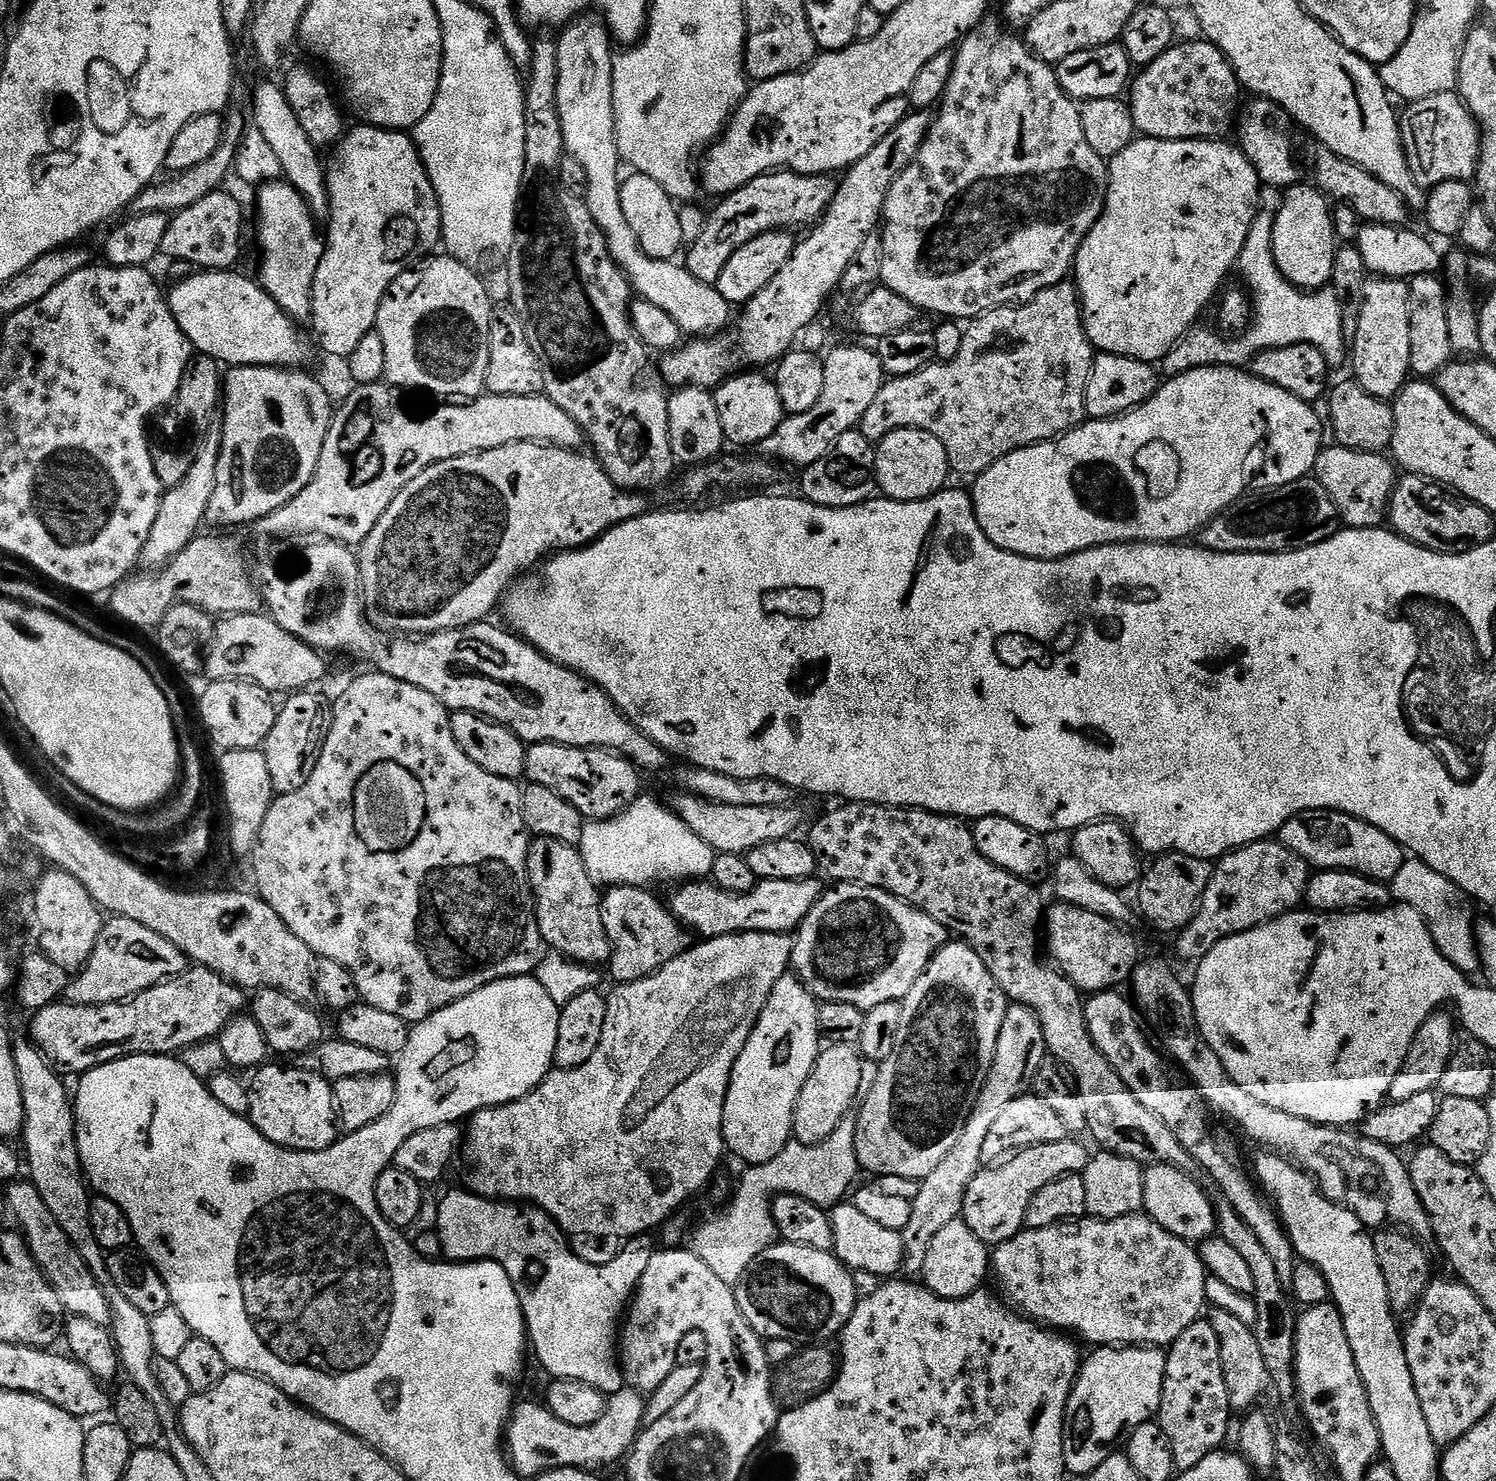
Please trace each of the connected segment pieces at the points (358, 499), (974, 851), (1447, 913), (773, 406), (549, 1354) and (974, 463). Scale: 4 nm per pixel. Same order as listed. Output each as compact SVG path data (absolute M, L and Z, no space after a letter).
M387 383L361 384L351 390L344 405L335 409L314 478L310 478L306 490L274 514L257 520L255 531L265 532L268 538L323 538L359 546L396 495L431 464L523 440L573 450L586 440L578 422L543 394L481 394L467 402L441 403L444 405L433 416L415 420L404 413L396 401L397 393Z
M857 800L844 802L839 806L841 808L832 808L825 816L818 817L808 836L806 835L806 843L812 848L817 869L821 873L825 872L832 882L861 884L867 888L889 892L899 900L905 900L913 908L930 914L930 918L934 918L934 922L938 922L949 934L969 944L974 954L982 958L986 970L990 970L994 982L998 982L1009 1001L1013 1004L1024 1004L1038 1018L1046 1038L1048 1056L1070 1073L1075 1091L1086 1110L1087 1135L1092 1135L1100 1143L1101 1149L1122 1158L1131 1158L1145 1166L1165 1164L1189 1174L1195 1173L1197 1162L1184 1149L1182 1142L1178 1142L1174 1130L1170 1130L1170 1126L1166 1126L1166 1122L1162 1122L1158 1114L1146 1110L1146 1106L1142 1106L1142 1102L1138 1102L1138 1098L1130 1094L1126 1082L1118 1078L1114 1066L1110 1066L1102 1050L1094 1046L1090 1030L1086 1030L1085 997L1080 989L1074 987L1060 969L1042 955L1042 913L1046 903L1044 904L1039 890L1035 888L1037 885L982 858L978 846L974 846L971 827L961 817L943 816L921 808L895 808Z
M1415 858L1405 859L1398 874L1394 874L1390 887L1392 899L1396 904L1408 904L1420 912L1424 921L1428 923L1428 929L1438 950L1442 950L1442 954L1459 972L1465 974L1480 972L1480 955L1476 949L1474 919L1472 920L1467 906L1464 905L1466 900L1462 889L1454 886L1450 878L1442 878L1438 870L1430 870L1430 866Z
M744 370L733 374L715 389L714 395L718 406L718 418L722 422L722 434L729 445L737 444L737 449L748 450L758 446L784 420L786 415L782 406L782 398L778 398L778 386L775 379L759 376L759 371Z
M471 1190L464 1192L452 1192L436 1208L436 1224L434 1231L442 1242L444 1256L452 1262L467 1262L469 1260L493 1260L510 1274L510 1282L514 1282L514 1290L518 1294L518 1302L524 1311L524 1327L527 1339L530 1341L530 1348L536 1351L536 1360L549 1372L552 1380L577 1380L586 1382L586 1386L594 1386L594 1390L603 1392L605 1397L610 1397L618 1390L625 1388L623 1370L621 1368L621 1357L618 1355L618 1337L622 1332L622 1317L625 1315L626 1306L631 1305L632 1297L636 1294L636 1287L642 1282L642 1274L646 1274L646 1266L650 1266L650 1258L654 1251L652 1245L653 1237L645 1234L634 1236L623 1245L624 1249L617 1251L608 1264L591 1264L573 1252L572 1245L569 1244L567 1236L563 1230L549 1218L544 1211L535 1206L529 1206L523 1202L505 1202L502 1200L488 1200L485 1196L478 1196Z
M1075 283L1055 284L1046 290L1042 290L1033 300L1006 308L992 308L989 312L983 312L980 316L975 317L964 328L962 350L958 350L958 354L954 354L954 358L927 364L925 368L914 374L885 379L882 390L878 390L878 395L875 396L873 404L866 409L866 414L862 414L862 422L858 431L867 440L879 442L886 438L886 434L894 434L894 430L902 430L903 428L926 430L930 434L934 434L934 438L938 438L938 442L942 442L942 446L946 446L948 466L953 473L961 472L962 475L968 476L967 478L975 478L990 466L994 466L994 462L998 462L998 458L1006 458L1006 454L1010 454L1014 450L1022 450L1026 446L1055 440L1057 436L1063 436L1070 429L1077 428L1079 424L1085 423L1086 386L1090 382L1093 359L1094 349L1084 329L1084 310L1080 307L1080 293Z

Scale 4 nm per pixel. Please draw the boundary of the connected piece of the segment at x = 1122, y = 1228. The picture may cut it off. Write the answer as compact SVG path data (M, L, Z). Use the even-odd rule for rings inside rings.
M1147 1214L1113 1220L1084 1218L1079 1222L1065 1222L1045 1228L1025 1227L1024 1231L1014 1238L995 1245L990 1256L990 1272L994 1280L996 1276L996 1284L1000 1287L999 1295L1019 1315L1035 1320L1036 1323L1043 1324L1046 1328L1071 1334L1077 1341L1085 1340L1086 1343L1092 1344L1091 1346L1171 1346L1178 1338L1178 1334L1182 1334L1182 1330L1186 1330L1194 1321L1201 1319L1206 1308L1206 1282L1209 1277L1199 1251L1188 1241L1162 1230L1162 1226L1158 1226Z

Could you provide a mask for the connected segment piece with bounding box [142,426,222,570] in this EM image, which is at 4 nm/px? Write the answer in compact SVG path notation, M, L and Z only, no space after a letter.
M214 426L206 434L202 446L198 450L198 458L194 458L194 466L178 486L167 489L163 493L158 518L154 518L154 526L150 526L150 538L146 538L146 546L142 557L149 569L156 570L171 562L190 541L196 539L201 531L200 523L208 516L210 498L214 498L214 486L218 478L218 454L222 446L222 434L219 427Z

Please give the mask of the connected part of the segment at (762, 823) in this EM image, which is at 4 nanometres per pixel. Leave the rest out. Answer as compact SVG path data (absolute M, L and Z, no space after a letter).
M677 791L677 796L670 800L672 813L698 838L706 842L716 854L734 854L744 856L754 846L762 846L766 842L778 842L795 837L804 820L804 812L795 808L795 803L775 804L774 806L742 806L741 804L723 804L708 800L704 796L696 796L692 792Z

